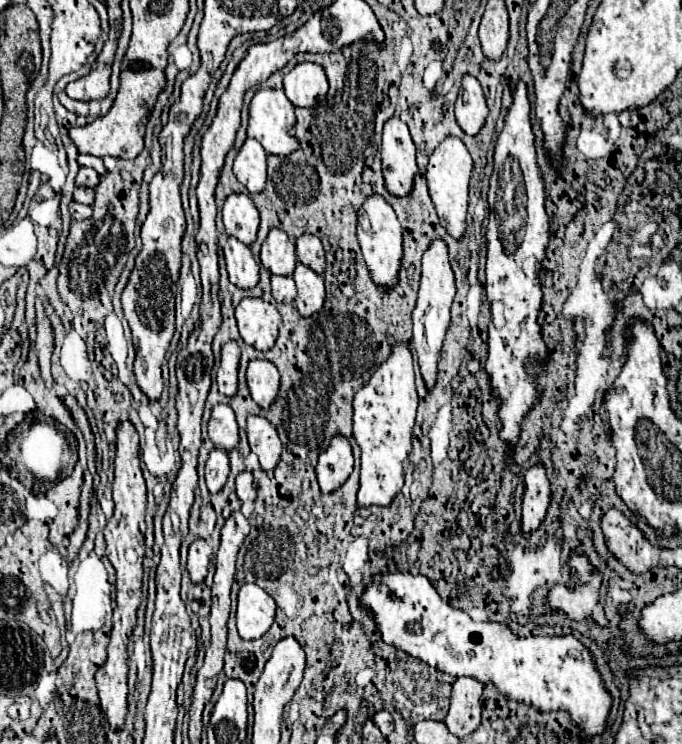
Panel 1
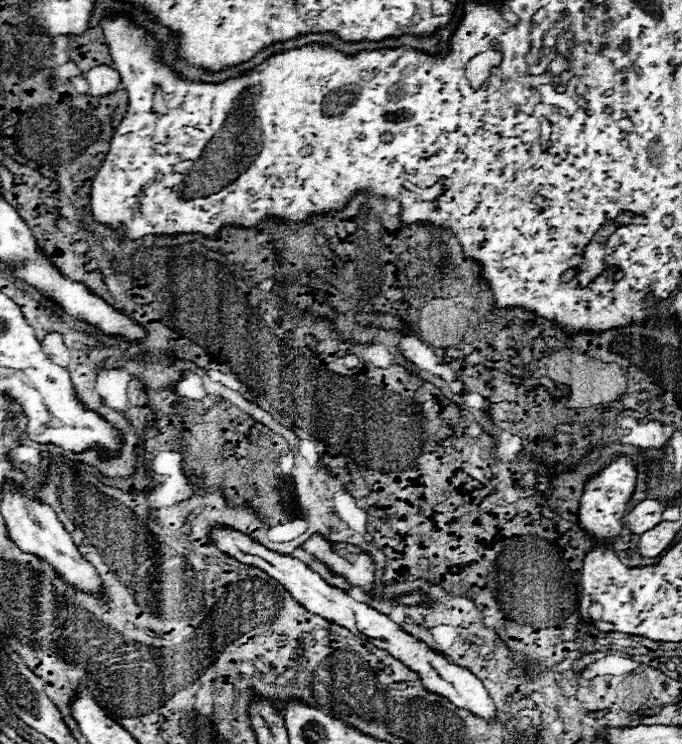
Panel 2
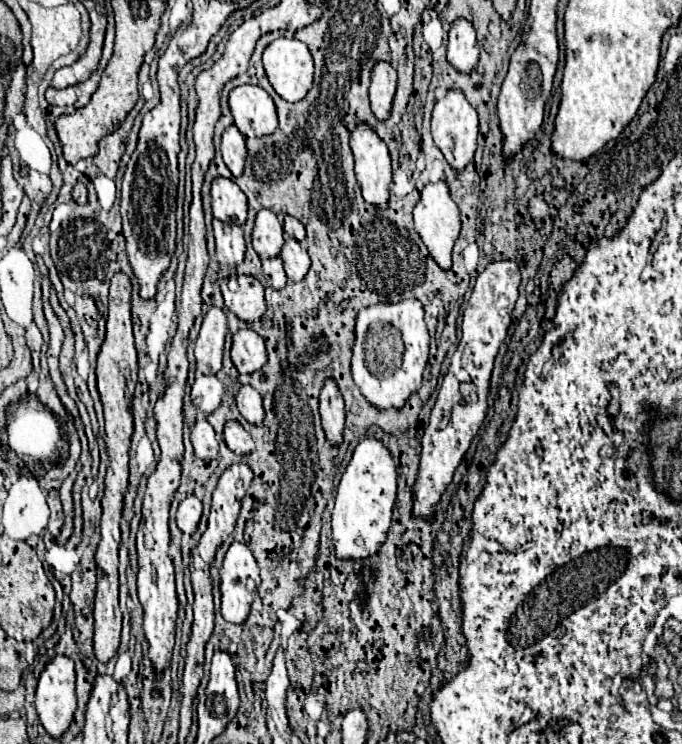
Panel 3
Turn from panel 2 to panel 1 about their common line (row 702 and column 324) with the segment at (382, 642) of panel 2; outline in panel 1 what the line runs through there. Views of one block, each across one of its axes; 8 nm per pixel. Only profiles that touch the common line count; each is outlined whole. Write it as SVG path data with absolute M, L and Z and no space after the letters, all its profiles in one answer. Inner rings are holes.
M336 436L330 442L328 450L318 460L316 474L318 474L320 490L324 494L338 490L352 474L352 464L354 464L354 458L352 458L352 448L348 440L344 436Z

